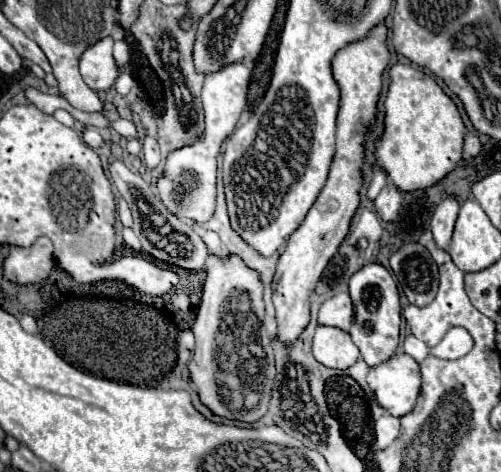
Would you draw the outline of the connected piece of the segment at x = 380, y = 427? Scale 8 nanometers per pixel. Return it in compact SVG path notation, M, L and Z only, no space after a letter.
M384 412L381 418L374 421L375 445L379 450L387 448L395 438L399 430L399 418Z

